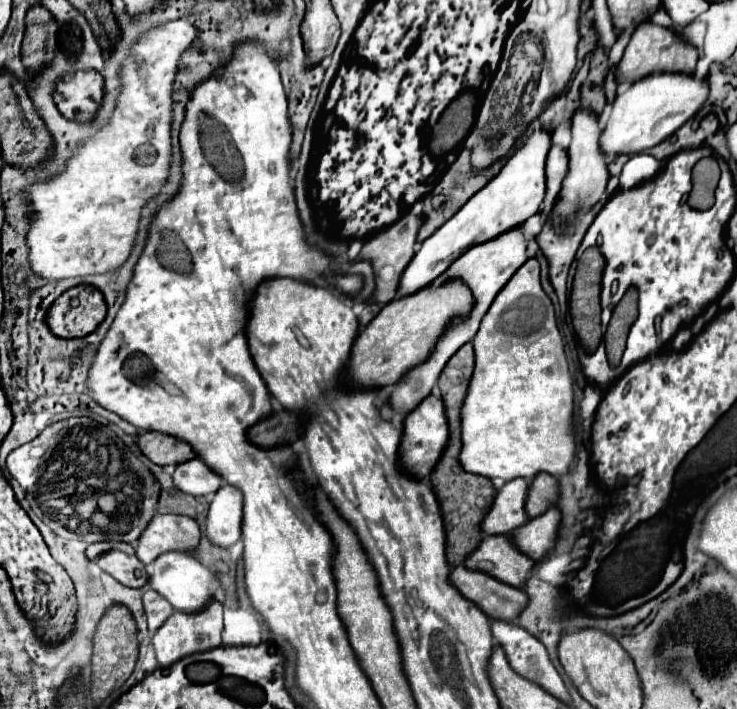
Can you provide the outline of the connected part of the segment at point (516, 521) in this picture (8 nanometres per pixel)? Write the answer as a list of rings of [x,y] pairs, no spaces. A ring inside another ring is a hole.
[[[516,478],[508,484],[504,484],[482,520],[482,532],[484,534],[512,534],[516,528],[524,526],[530,518],[524,510],[528,494],[528,482],[524,478]]]

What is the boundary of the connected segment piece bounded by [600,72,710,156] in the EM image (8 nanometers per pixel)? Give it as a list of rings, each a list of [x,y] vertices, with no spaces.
[[[660,72],[640,78],[640,98],[624,98],[624,116],[608,118],[600,138],[602,152],[606,156],[636,154],[656,146],[702,108],[708,90],[708,78],[698,80],[694,74],[684,72]]]

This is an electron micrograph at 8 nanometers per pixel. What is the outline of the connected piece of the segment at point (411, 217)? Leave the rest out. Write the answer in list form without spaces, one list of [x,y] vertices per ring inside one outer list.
[[[406,212],[394,224],[390,224],[384,230],[380,230],[380,232],[372,234],[370,238],[366,238],[358,260],[370,260],[372,266],[374,266],[374,272],[376,272],[376,292],[374,292],[374,298],[372,298],[374,302],[386,304],[394,298],[400,276],[406,270],[406,266],[410,264],[410,260],[414,258],[414,244],[416,244],[416,236],[418,236],[420,226],[422,226],[422,216]]]

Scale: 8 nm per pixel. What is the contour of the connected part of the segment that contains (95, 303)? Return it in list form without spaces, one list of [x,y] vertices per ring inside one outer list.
[[[76,286],[62,294],[48,310],[46,324],[60,338],[92,334],[106,318],[106,302],[98,288]]]

